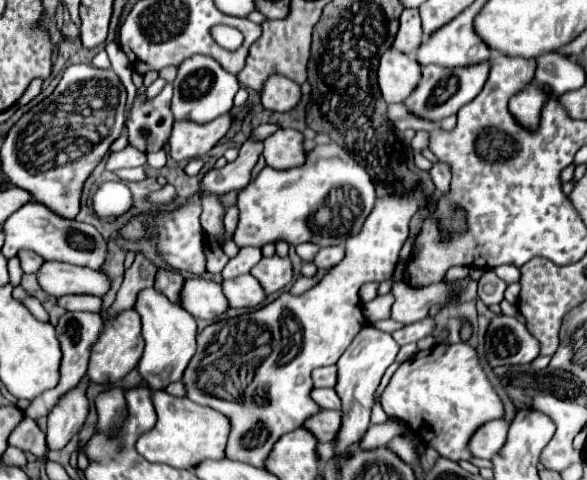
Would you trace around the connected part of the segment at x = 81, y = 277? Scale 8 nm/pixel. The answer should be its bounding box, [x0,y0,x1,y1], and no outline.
[36,261,110,297]

